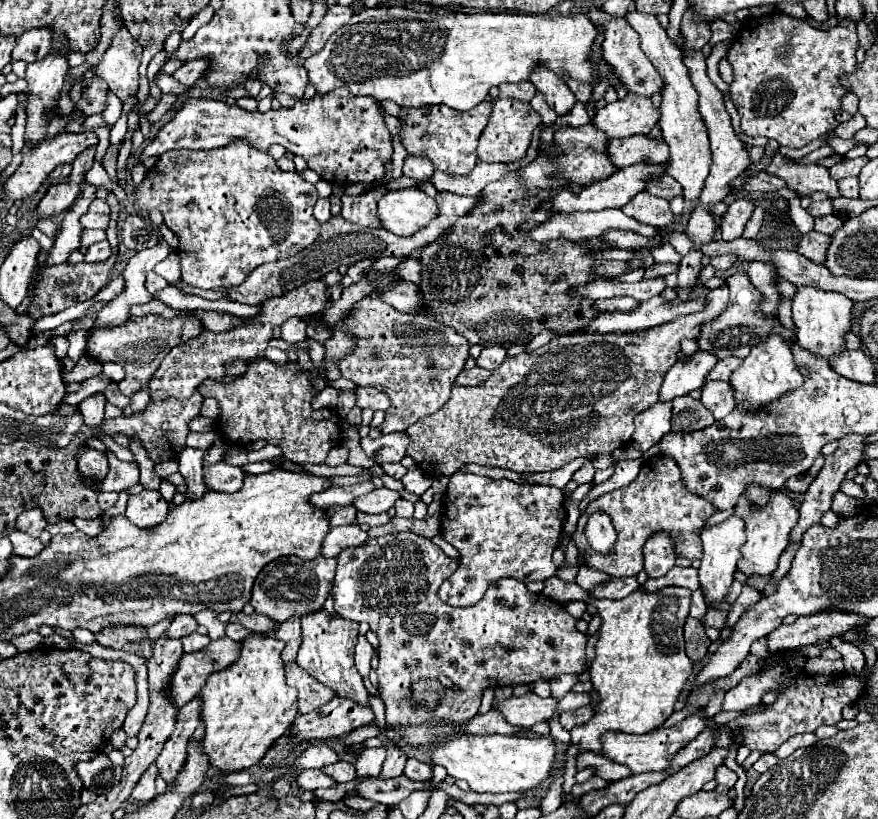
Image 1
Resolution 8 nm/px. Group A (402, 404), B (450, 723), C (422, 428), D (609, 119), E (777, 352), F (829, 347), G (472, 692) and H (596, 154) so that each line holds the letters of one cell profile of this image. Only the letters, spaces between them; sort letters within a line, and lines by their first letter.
A
B G
C
D
E
F
H

